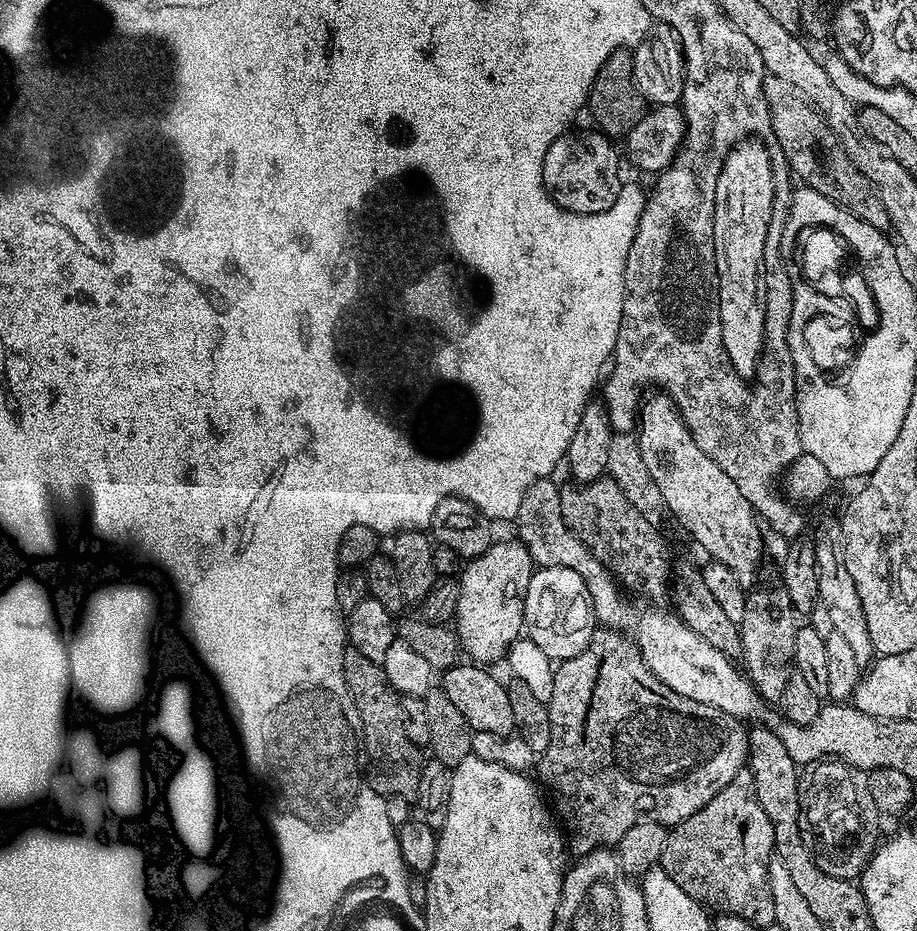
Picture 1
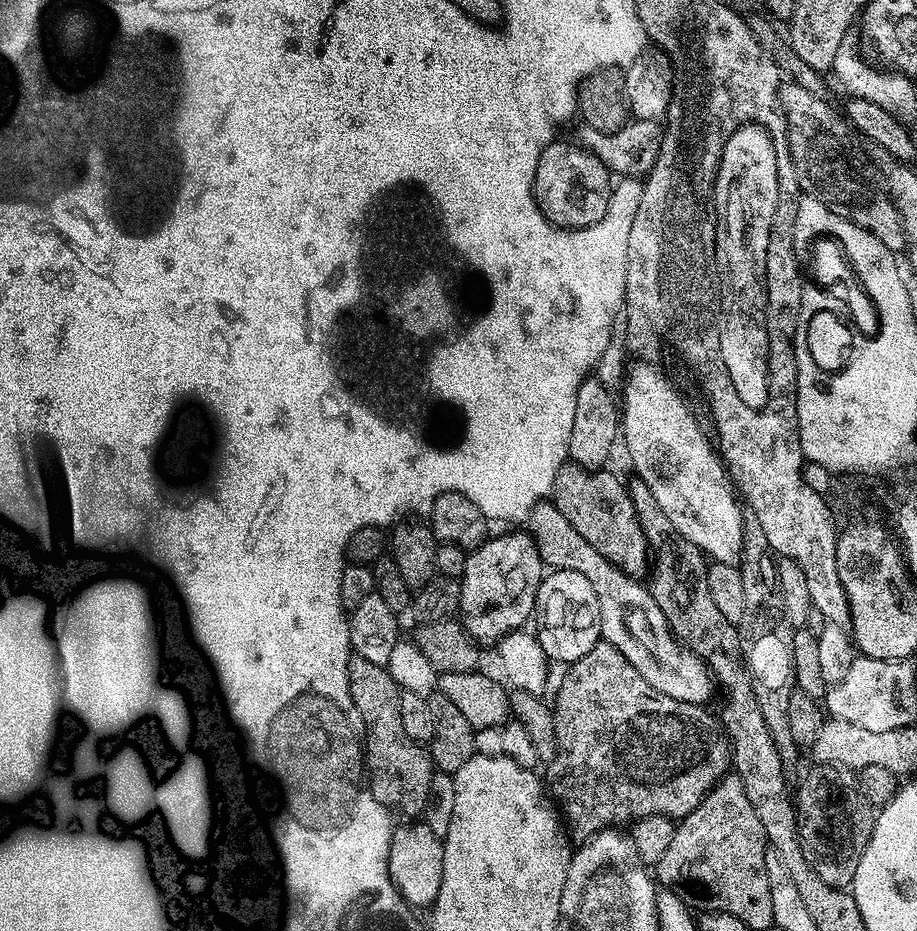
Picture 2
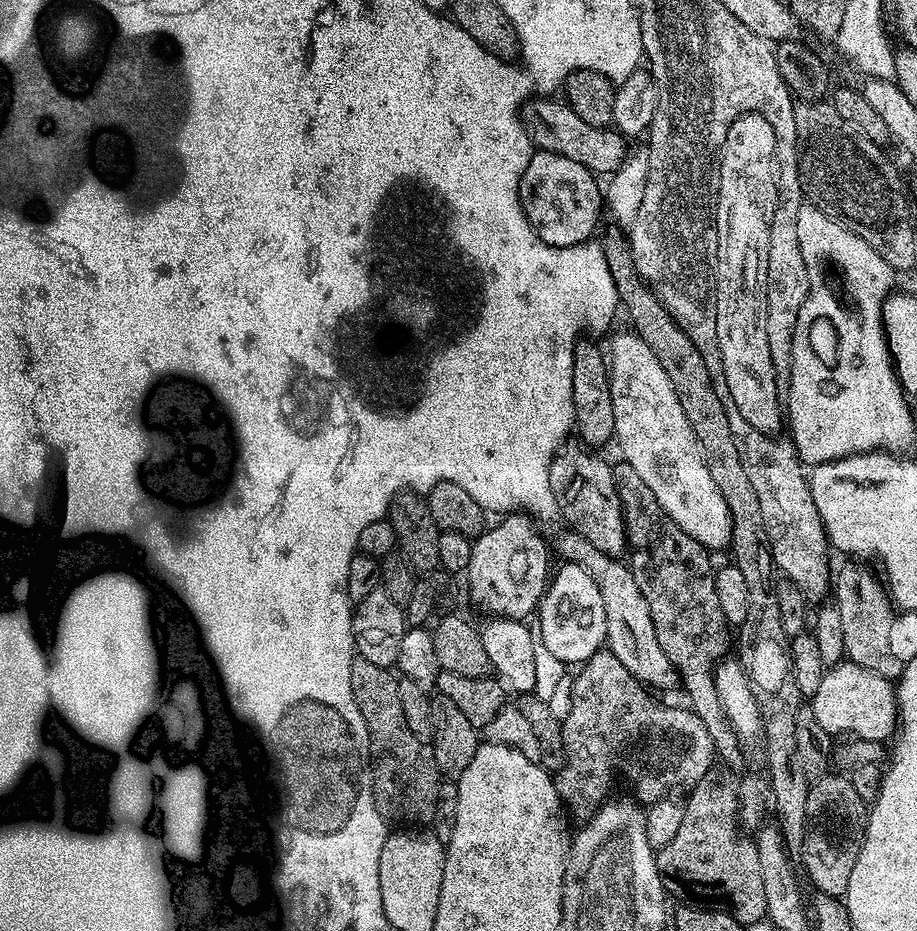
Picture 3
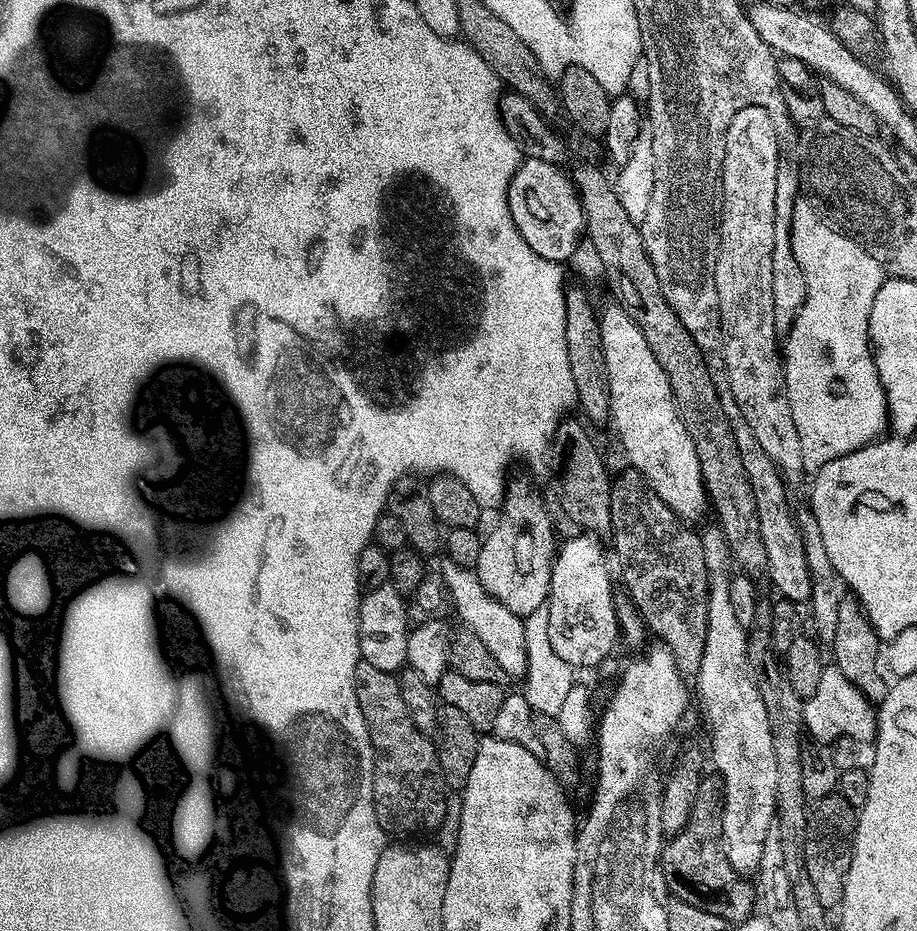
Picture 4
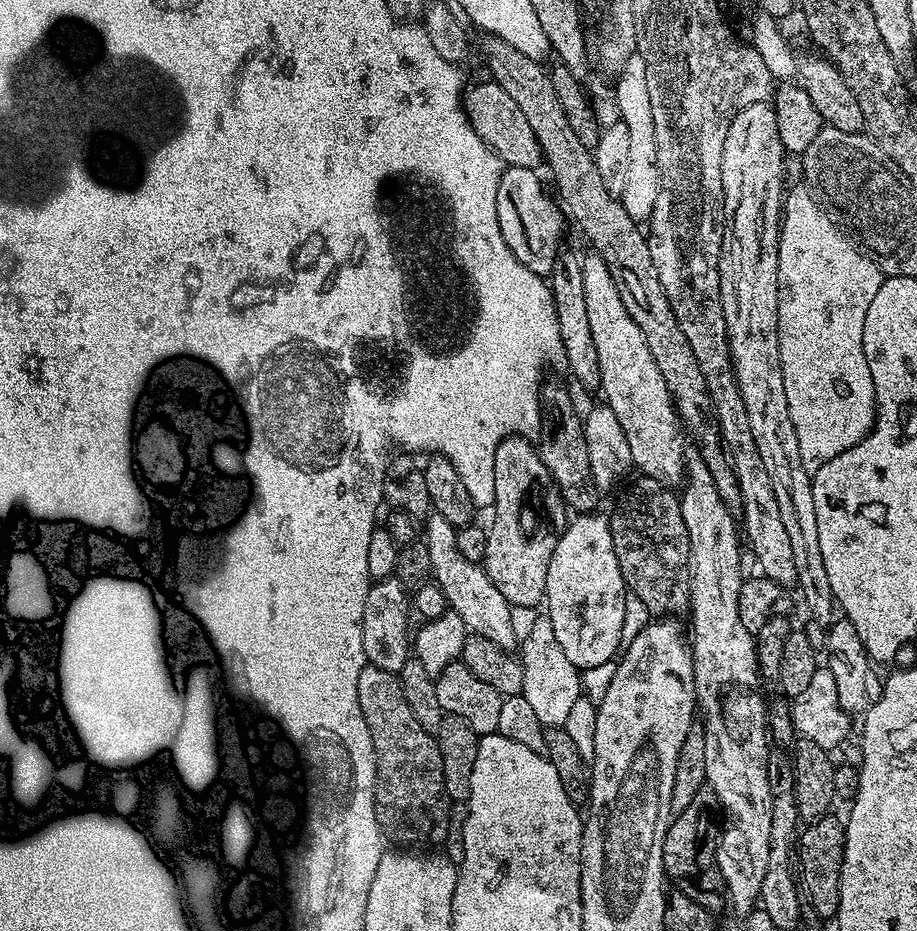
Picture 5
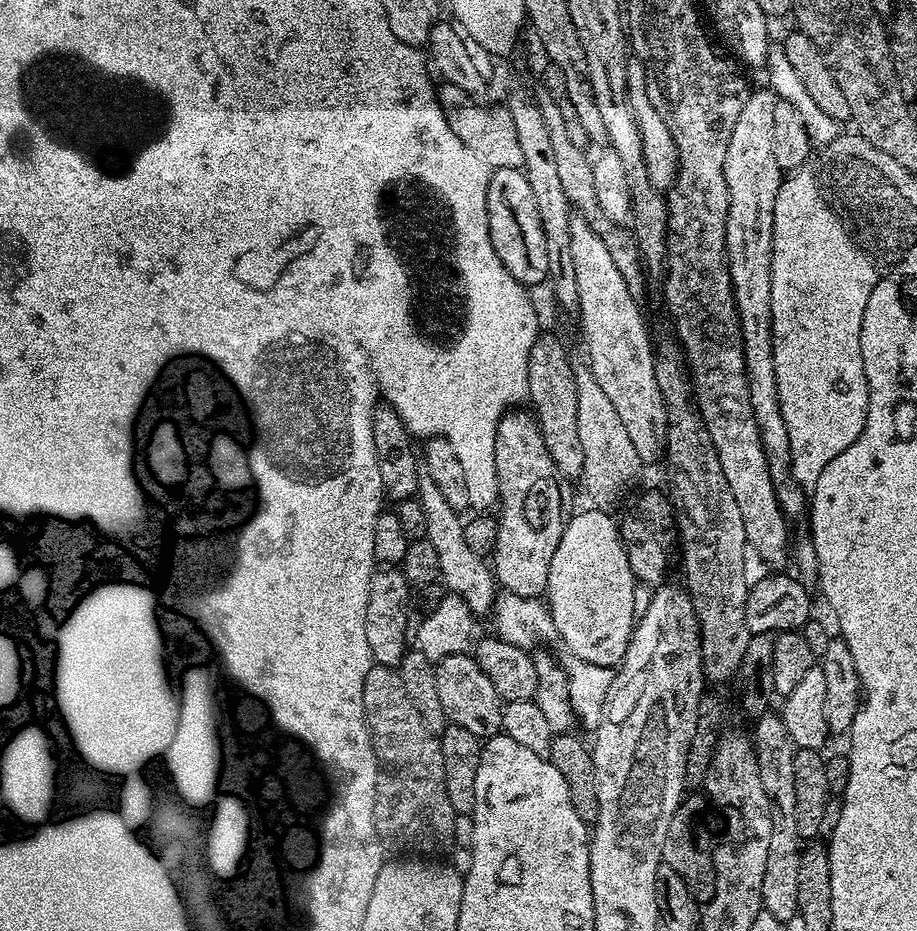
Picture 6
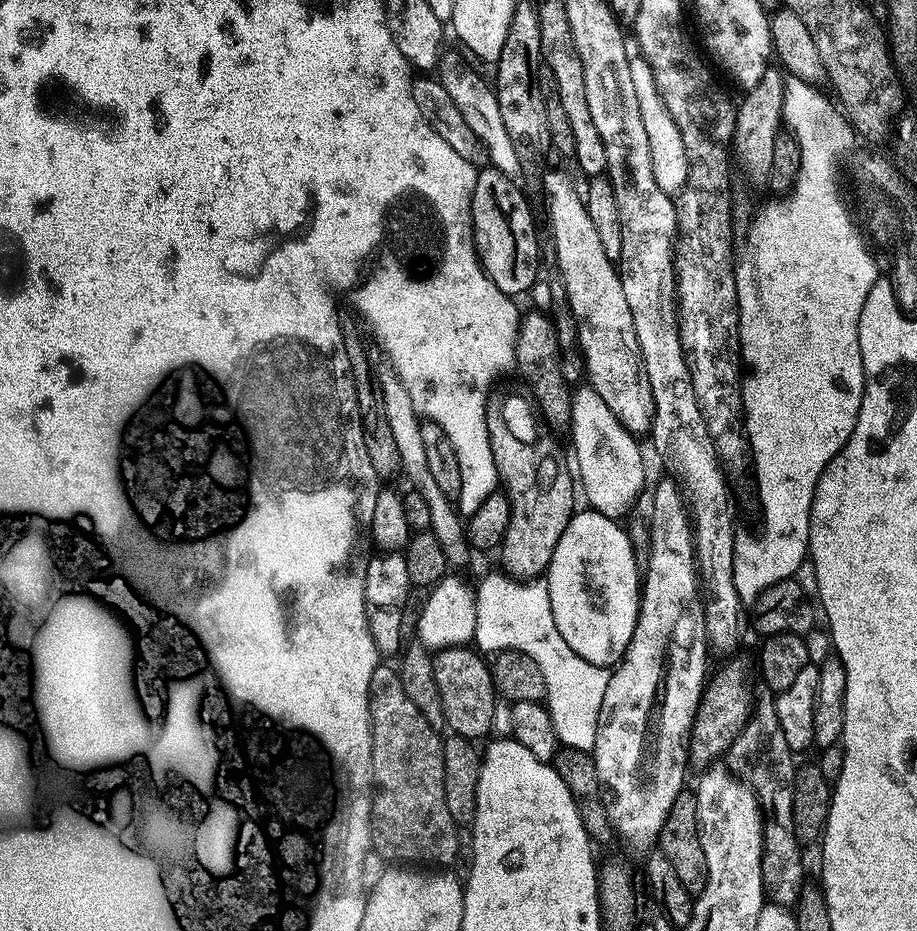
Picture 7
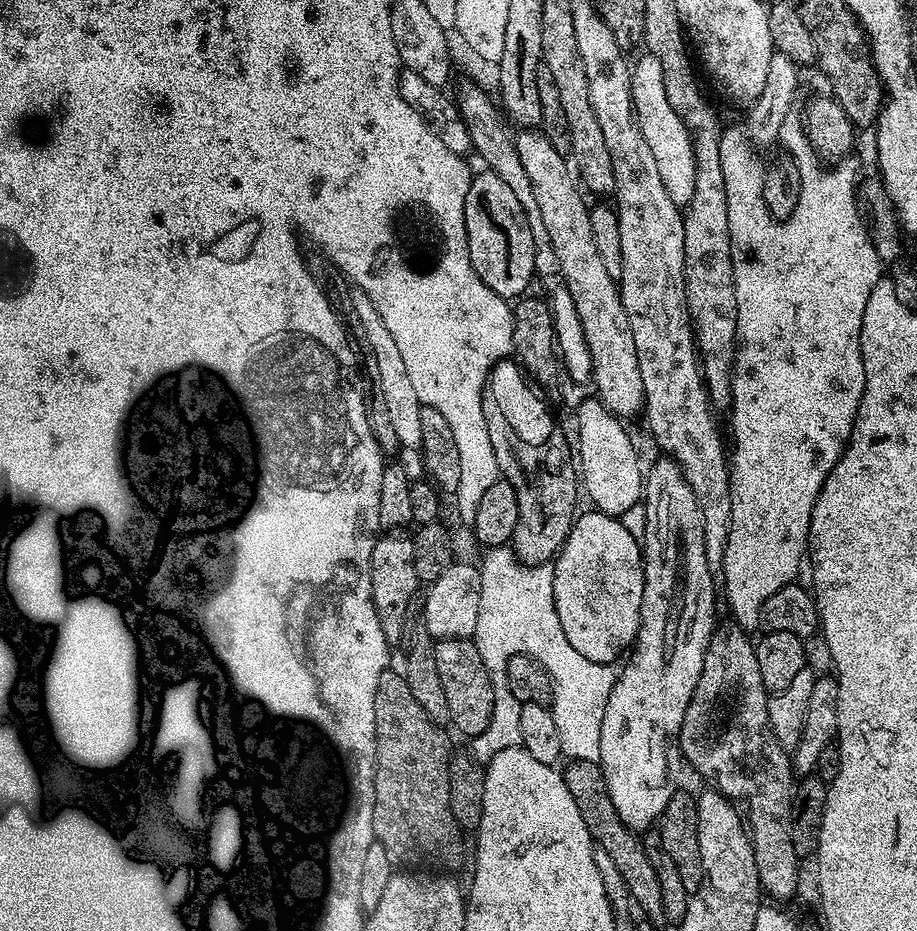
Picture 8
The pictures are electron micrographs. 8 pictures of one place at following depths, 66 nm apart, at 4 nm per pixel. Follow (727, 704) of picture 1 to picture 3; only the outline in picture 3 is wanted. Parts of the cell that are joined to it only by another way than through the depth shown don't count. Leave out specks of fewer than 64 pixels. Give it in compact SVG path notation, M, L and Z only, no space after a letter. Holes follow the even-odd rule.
M564 530L564 533L557 538L556 544L554 540L554 552L555 555L557 552L561 556L561 561L577 564L581 570L589 572L596 585L600 587L602 602L606 606L607 651L612 652L614 658L618 658L618 662L622 662L622 666L626 666L626 670L630 670L630 674L643 685L653 684L656 688L672 688L675 685L677 687L676 669L672 667L670 658L666 658L666 650L662 650L662 646L658 644L658 634L654 632L654 618L650 618L650 606L646 606L646 598L642 598L642 590L638 590L638 582L634 582L631 567L623 559L602 554L597 548L590 546L590 542L582 538L582 534L571 530Z

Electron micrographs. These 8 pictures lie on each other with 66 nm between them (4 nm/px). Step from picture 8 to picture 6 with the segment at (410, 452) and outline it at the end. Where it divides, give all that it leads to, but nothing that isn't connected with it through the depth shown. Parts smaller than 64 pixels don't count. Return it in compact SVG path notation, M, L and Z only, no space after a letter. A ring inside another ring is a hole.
M420 474L417 478L417 493L422 510L426 510L426 539L438 554L440 580L447 591L453 596L460 596L466 606L470 606L473 616L483 618L491 613L496 606L498 585L489 561L470 550L463 534L465 521L461 513L442 498L438 486L434 486L434 478Z

